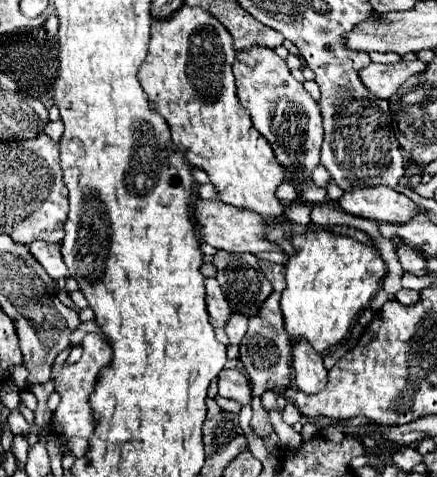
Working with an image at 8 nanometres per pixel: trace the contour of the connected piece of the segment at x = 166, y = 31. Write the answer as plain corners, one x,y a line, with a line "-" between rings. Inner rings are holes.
183,5
169,21
161,23
153,19
149,53
141,65
139,83
145,89
145,95
153,105
155,113
159,113
167,121
175,151
181,153
189,165
207,173
209,181
217,189
219,201
233,205
237,209
249,209
253,213
259,213
269,225
265,229
265,239
279,245
281,251
291,257
297,253
297,249
293,249
291,243
291,231
289,231
289,219
285,217
285,207
275,195
277,187
285,181
285,169
275,159
269,141
261,137
261,133
253,127
249,111
239,103
235,95
235,79
231,73
233,57
235,49
229,31
211,13
205,13
205,9

